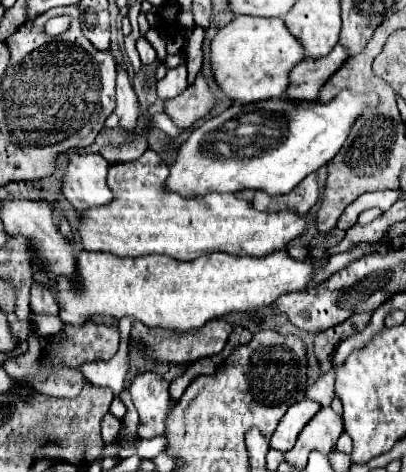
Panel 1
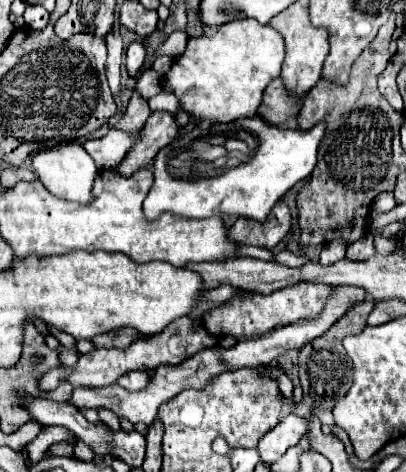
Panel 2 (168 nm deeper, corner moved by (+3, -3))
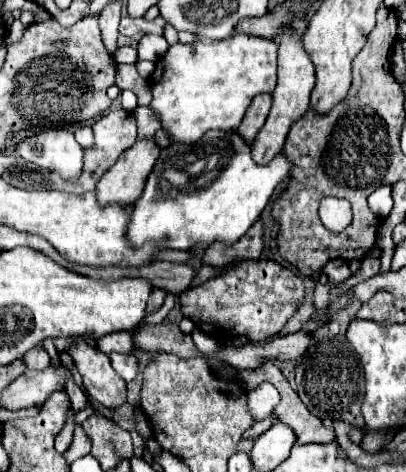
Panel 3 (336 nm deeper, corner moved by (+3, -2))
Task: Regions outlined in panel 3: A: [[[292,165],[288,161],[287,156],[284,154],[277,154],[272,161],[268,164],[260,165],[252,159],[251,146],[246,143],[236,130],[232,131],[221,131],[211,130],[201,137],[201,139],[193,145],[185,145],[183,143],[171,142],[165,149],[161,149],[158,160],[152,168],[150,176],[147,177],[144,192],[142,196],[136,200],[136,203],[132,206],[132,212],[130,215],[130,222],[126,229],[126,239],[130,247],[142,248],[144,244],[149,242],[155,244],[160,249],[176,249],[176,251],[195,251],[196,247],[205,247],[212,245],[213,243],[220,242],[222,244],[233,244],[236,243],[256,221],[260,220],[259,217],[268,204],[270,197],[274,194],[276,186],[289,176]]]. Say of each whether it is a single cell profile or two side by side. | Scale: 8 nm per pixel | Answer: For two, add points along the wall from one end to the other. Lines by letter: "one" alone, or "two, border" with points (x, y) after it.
A: one

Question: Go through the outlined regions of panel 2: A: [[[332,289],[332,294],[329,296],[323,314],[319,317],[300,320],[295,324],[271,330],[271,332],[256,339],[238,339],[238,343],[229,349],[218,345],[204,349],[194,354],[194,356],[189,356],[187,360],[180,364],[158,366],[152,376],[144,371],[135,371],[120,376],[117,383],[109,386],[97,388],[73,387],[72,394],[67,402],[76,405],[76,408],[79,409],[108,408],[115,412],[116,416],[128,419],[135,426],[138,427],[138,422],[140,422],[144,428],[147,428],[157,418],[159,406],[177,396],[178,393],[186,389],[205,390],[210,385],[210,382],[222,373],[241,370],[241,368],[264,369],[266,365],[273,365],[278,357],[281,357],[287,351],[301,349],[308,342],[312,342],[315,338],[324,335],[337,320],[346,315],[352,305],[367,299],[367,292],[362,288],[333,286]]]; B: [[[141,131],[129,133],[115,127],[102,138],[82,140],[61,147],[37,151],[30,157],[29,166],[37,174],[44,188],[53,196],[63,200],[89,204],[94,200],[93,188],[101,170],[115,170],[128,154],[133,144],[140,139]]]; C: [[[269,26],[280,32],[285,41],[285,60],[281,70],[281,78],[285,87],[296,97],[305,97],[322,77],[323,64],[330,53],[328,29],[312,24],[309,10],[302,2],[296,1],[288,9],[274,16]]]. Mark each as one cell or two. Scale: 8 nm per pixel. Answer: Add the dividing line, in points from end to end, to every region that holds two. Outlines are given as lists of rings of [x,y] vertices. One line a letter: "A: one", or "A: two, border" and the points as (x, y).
A: two, border (151, 376), (149, 383), (139, 391), (128, 391), (116, 383)
B: two, border (82, 142), (82, 146), (99, 170)
C: one

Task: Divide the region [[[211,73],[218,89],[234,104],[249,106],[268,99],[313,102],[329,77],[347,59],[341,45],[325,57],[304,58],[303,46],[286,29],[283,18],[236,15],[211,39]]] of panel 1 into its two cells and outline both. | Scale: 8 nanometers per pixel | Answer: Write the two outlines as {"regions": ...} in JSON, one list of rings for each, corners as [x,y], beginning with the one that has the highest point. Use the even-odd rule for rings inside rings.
{"regions":[[[[236,15],[211,39],[211,73],[218,89],[234,104],[249,106],[268,99],[280,99],[288,87],[288,73],[304,59],[303,46],[286,29],[283,18]]],[[[335,45],[325,57],[304,58],[288,73],[288,87],[282,98],[288,101],[313,102],[329,77],[348,59],[341,45]]]]}

